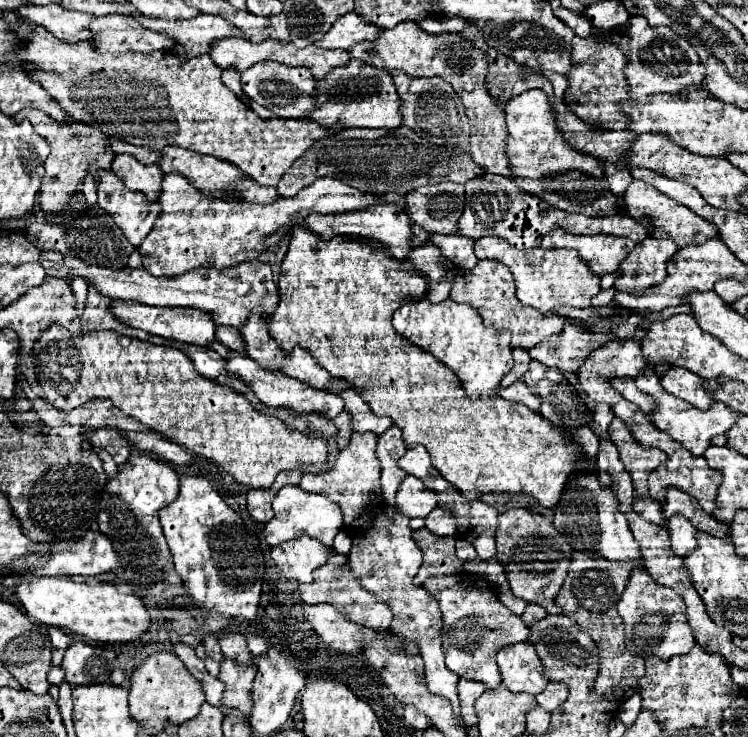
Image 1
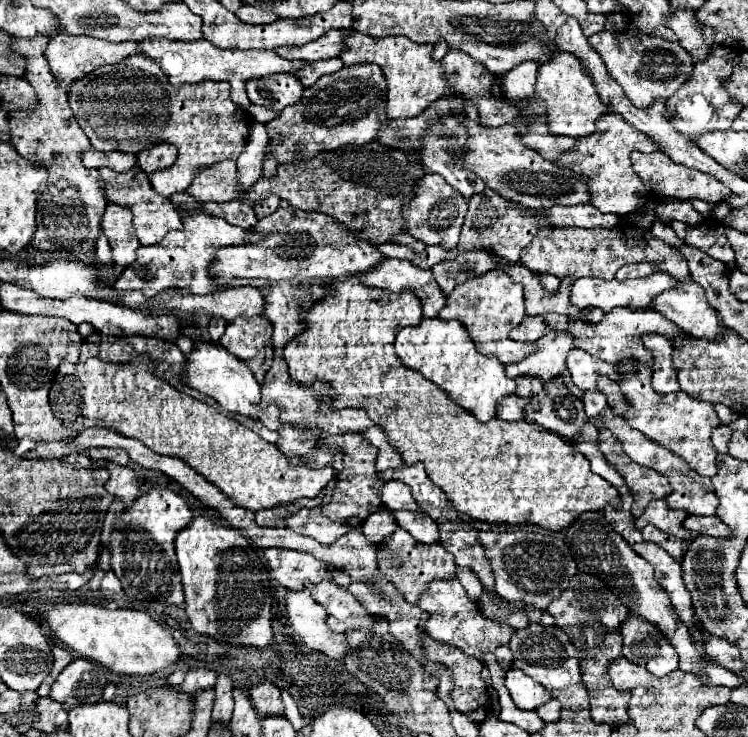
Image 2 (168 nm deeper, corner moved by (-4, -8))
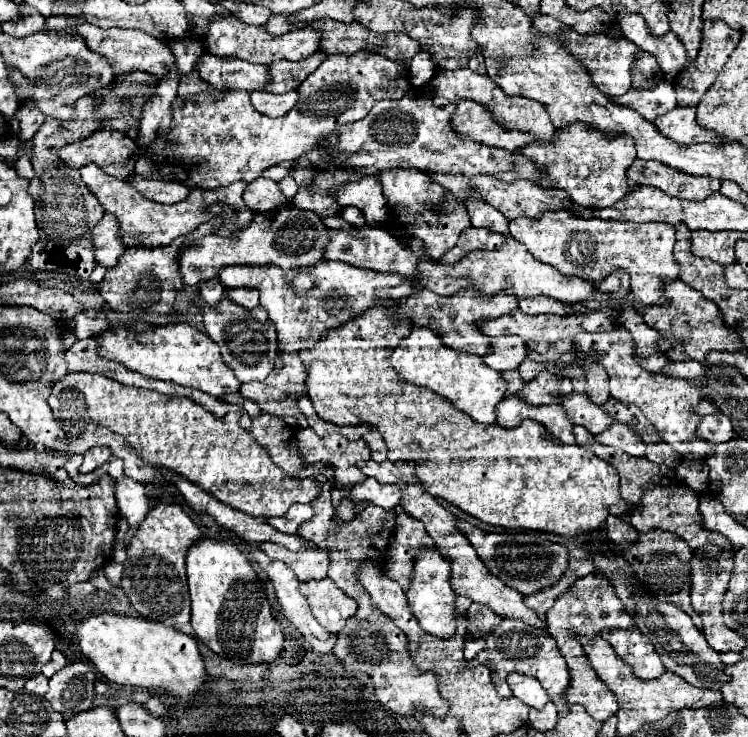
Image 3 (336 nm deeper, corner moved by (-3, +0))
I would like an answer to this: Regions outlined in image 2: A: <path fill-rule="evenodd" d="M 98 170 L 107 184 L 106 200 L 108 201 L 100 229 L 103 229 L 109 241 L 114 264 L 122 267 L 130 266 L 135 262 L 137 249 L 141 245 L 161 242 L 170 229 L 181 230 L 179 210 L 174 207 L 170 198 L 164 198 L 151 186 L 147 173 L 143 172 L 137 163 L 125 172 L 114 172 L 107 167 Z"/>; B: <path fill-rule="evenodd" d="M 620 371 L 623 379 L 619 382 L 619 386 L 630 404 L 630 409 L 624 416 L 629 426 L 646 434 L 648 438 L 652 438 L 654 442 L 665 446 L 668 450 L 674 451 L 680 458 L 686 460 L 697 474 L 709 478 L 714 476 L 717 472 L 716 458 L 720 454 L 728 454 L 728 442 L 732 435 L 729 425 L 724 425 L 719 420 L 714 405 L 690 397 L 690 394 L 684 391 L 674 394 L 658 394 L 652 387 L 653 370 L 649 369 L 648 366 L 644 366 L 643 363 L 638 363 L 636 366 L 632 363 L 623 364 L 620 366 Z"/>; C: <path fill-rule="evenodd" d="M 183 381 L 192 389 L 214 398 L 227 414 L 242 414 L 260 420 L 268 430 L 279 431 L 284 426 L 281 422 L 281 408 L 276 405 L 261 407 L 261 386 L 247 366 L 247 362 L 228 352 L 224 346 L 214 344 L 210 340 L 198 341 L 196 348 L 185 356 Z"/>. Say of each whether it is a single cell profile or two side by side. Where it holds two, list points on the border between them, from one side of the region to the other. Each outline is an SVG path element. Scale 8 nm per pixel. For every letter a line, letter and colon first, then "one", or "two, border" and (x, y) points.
A: two, border (108, 202), (113, 201), (126, 205), (131, 210), (132, 225), (135, 235), (141, 244)
B: two, border (722, 423), (710, 434), (710, 442), (718, 454)
C: one

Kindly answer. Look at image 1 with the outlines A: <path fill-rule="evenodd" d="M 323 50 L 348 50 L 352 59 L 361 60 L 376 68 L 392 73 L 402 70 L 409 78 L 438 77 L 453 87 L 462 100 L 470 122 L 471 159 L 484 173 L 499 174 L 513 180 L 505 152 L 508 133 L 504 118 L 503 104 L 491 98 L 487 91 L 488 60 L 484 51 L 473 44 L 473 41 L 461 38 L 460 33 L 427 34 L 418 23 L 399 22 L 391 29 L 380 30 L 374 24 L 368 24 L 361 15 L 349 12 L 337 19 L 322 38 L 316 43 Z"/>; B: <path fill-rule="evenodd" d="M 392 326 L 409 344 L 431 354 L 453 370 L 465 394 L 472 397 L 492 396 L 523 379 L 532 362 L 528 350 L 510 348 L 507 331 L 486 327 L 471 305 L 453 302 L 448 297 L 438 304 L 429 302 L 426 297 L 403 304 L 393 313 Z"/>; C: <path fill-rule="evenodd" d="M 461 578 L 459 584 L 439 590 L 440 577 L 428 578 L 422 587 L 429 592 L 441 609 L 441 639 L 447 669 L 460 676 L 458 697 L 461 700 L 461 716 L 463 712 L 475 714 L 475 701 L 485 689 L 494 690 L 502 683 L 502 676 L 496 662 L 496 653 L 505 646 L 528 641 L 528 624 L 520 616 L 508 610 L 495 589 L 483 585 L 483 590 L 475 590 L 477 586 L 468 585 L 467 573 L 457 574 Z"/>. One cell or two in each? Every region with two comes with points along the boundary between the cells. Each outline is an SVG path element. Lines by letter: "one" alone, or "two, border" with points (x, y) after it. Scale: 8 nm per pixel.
A: two, border (381, 30), (374, 39), (360, 41), (347, 49)
B: two, border (512, 349), (513, 364), (501, 378), (498, 390)
C: two, border (460, 678), (464, 677), (480, 681), (486, 688)

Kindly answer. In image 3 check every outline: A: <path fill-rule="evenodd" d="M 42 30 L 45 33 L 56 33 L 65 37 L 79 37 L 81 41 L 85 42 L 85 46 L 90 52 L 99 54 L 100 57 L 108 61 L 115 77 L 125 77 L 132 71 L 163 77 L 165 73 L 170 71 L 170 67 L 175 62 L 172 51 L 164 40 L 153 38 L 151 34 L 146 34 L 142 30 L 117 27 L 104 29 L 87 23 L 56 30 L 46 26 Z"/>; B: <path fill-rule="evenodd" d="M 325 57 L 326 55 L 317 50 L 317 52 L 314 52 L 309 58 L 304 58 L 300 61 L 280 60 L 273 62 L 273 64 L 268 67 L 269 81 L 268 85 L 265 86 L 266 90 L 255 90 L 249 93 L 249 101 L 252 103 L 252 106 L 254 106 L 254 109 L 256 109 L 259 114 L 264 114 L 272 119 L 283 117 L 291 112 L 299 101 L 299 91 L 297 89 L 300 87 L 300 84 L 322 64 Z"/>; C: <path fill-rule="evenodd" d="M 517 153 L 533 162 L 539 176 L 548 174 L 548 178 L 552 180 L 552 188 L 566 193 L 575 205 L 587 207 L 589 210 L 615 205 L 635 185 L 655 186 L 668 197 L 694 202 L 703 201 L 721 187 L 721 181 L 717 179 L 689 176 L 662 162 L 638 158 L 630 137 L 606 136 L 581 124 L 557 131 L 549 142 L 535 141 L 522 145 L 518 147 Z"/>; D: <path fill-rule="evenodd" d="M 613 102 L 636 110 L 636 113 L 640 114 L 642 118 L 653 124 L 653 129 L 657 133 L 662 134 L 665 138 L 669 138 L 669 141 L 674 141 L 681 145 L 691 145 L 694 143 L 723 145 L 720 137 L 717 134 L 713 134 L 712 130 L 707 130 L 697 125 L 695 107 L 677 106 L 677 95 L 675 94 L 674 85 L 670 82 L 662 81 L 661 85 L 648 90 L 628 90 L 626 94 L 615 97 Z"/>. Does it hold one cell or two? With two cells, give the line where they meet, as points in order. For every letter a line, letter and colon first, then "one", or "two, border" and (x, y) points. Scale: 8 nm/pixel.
A: one
B: two, border (296, 89), (290, 89), (285, 92), (266, 90)
C: two, border (637, 157), (626, 171), (626, 177), (633, 186)
D: two, border (676, 106), (662, 114), (658, 114), (650, 122)

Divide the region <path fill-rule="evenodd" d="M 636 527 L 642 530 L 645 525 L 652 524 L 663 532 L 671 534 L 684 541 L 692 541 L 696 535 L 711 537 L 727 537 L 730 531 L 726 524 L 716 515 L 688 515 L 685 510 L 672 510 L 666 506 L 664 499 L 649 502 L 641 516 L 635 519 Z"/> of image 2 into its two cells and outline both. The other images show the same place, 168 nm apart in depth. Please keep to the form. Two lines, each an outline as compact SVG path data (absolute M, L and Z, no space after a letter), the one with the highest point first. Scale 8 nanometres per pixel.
M657 499L649 502L641 516L635 519L635 522L638 530L642 530L645 525L652 524L652 526L656 526L656 528L679 538L681 541L684 541L684 539L692 541L696 538L696 535L682 526L683 520L687 516L685 510L672 510L669 506L666 506L664 499Z
M691 514L683 520L682 526L694 535L711 537L727 537L730 535L730 531L726 524L716 515L697 516Z

